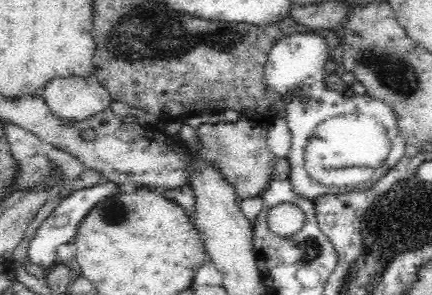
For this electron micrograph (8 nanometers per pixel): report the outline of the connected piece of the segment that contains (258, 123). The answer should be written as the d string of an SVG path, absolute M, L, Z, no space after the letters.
M244 111L236 123L226 121L204 123L195 130L199 136L199 153L234 187L236 197L248 199L261 195L271 182L272 171L277 157L270 152L267 144L271 118L263 113Z

